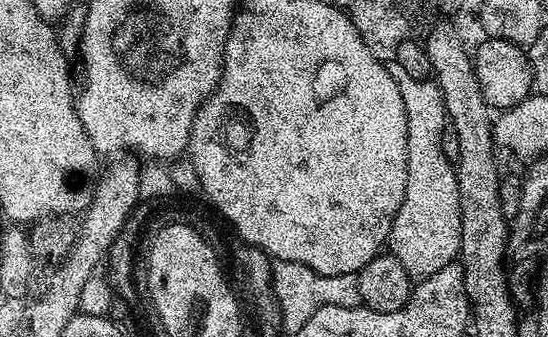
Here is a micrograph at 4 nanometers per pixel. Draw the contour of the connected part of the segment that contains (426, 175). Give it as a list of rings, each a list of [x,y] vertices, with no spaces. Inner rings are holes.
[[[390,63],[389,74],[401,90],[407,115],[407,185],[401,210],[391,227],[389,244],[393,255],[416,281],[429,278],[441,266],[456,263],[461,246],[461,198],[457,194],[457,174],[452,160],[441,150],[441,130],[449,123],[445,98],[434,79],[418,80],[408,67]]]

